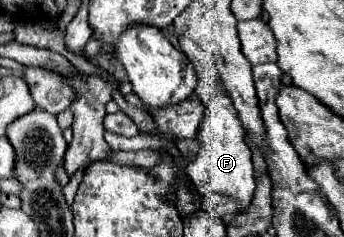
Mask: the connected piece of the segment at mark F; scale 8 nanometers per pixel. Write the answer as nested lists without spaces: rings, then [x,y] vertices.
[[[220,86],[212,92],[212,102],[204,112],[198,136],[200,152],[194,158],[194,162],[186,168],[190,180],[202,194],[224,194],[234,198],[238,202],[238,212],[246,212],[256,188],[252,152],[244,142],[244,128],[238,120],[238,114],[232,108],[232,100]]]

